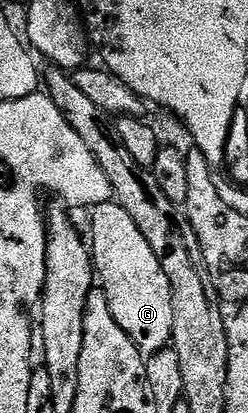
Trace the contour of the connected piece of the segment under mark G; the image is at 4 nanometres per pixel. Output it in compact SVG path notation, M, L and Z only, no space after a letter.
M114 200L93 207L89 226L96 278L108 296L116 324L128 332L132 344L136 344L143 355L156 354L169 347L174 337L172 288L156 252L152 252L152 244L144 240L144 232L136 228L136 220L132 220L130 213Z

